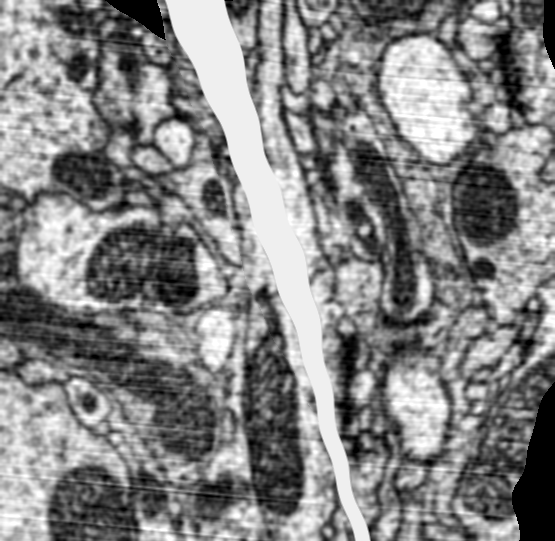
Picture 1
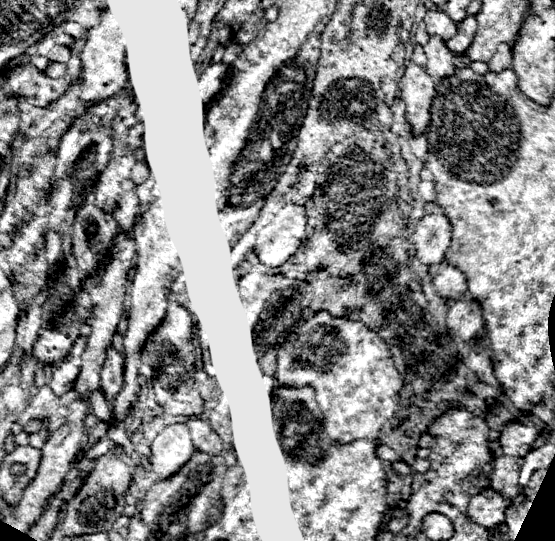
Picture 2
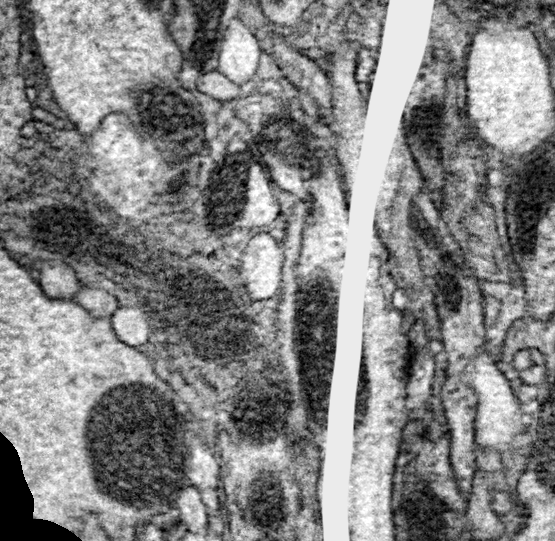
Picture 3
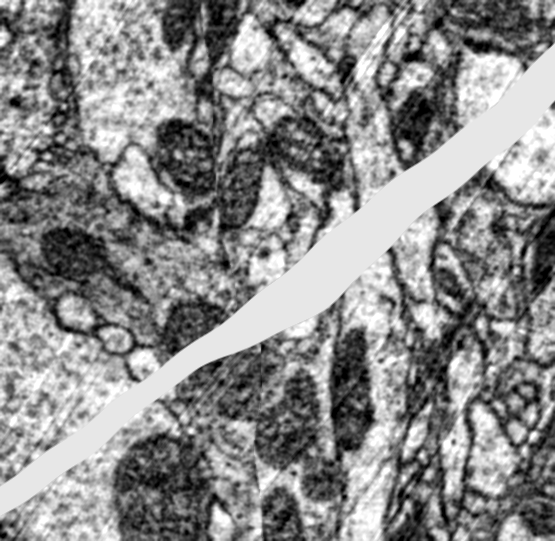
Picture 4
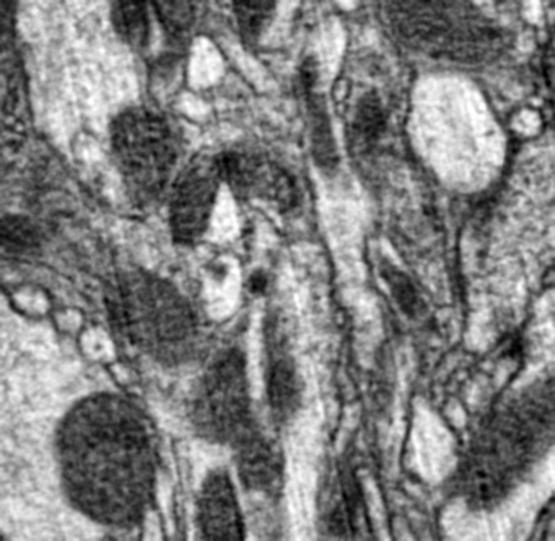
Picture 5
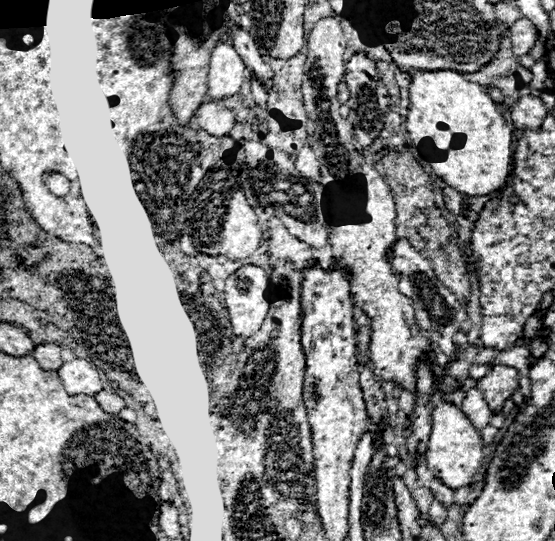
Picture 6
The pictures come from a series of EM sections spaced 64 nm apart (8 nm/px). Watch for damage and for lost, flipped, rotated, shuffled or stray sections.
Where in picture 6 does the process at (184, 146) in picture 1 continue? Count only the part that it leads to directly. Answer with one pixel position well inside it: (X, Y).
(227, 74)

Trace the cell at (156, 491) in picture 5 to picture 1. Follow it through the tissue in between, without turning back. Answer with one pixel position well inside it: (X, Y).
(157, 536)

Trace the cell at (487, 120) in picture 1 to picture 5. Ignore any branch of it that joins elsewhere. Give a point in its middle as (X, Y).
(525, 124)

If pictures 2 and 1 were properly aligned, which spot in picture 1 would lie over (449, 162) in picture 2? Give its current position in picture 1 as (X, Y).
(109, 477)

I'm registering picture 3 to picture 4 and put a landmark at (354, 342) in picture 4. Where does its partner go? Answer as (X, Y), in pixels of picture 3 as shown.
(316, 298)

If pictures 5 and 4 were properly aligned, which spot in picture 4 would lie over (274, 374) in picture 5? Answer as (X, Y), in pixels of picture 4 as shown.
(344, 396)

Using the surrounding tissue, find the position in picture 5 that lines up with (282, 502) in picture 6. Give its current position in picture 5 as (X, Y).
(248, 493)

